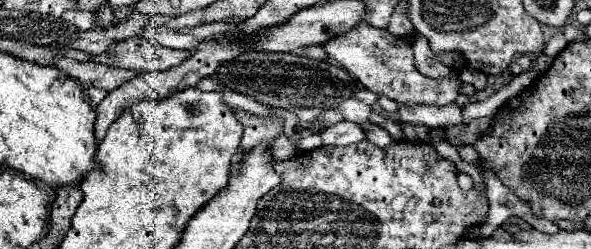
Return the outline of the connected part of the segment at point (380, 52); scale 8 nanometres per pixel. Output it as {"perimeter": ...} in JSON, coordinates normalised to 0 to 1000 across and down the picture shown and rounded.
{"perimeter":[[[621,88],[604,96],[597,120],[574,137],[560,153],[553,177],[547,177],[547,201],[553,209],[557,241],[574,257],[577,273],[587,273],[621,361],[635,378],[651,378],[665,394],[675,418],[685,410],[726,410],[726,418],[753,418],[770,410],[780,378],[780,313],[719,313],[712,305],[699,265],[699,193],[692,153],[665,145],[651,112],[635,112]]]}

